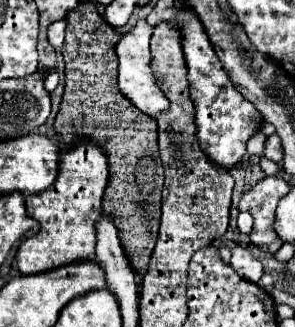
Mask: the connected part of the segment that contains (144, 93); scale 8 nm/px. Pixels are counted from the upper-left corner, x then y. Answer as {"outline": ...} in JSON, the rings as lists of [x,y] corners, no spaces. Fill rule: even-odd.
{"outline":[[[141,19],[127,35],[121,37],[115,51],[119,57],[119,89],[121,89],[121,93],[125,93],[125,97],[131,99],[133,105],[139,107],[139,111],[147,113],[149,117],[157,117],[159,113],[169,109],[169,99],[167,99],[165,91],[161,91],[161,85],[157,83],[157,75],[151,67],[151,49],[149,49],[151,35],[153,35],[153,27],[145,19]]]}

